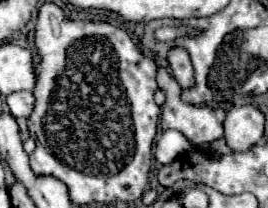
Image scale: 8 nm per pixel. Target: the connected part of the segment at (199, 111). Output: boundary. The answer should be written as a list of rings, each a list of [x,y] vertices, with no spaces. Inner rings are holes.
[[[159,69],[157,83],[159,89],[165,93],[165,103],[161,107],[161,129],[175,129],[197,147],[223,137],[223,109],[183,103],[179,85],[167,73],[167,69]]]

